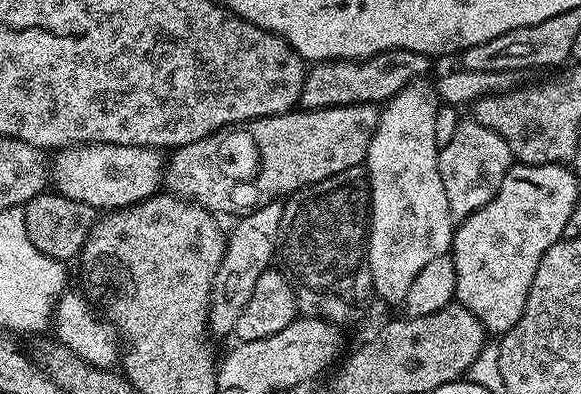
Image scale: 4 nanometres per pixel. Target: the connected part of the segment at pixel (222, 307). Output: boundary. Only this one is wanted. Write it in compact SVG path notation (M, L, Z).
M280 200L272 201L246 213L228 234L225 244L225 255L221 260L219 271L216 272L213 284L212 303L209 313L209 330L212 336L229 336L236 330L239 316L247 307L255 284L271 268L279 253L281 240L281 220L285 214L284 204Z

